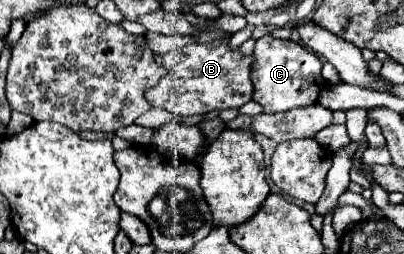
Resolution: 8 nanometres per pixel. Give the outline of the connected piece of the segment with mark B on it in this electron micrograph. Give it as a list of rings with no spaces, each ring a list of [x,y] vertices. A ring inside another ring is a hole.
[[[219,39],[215,43],[189,43],[183,45],[167,55],[155,55],[155,61],[169,71],[153,89],[145,91],[145,99],[149,101],[151,107],[161,107],[173,113],[177,119],[191,117],[191,115],[205,115],[211,111],[221,111],[221,109],[239,109],[247,101],[251,101],[253,95],[253,83],[251,83],[251,67],[253,67],[253,55],[243,55],[239,49],[233,49],[229,45],[229,39]]]

